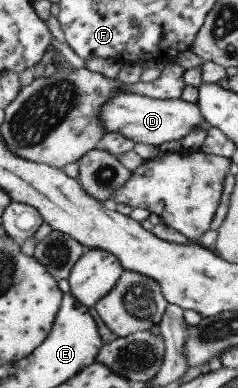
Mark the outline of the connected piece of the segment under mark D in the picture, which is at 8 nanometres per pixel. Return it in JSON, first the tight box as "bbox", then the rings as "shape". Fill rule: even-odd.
{"bbox":[100,93,210,148],"shape":[[[121,93],[112,100],[109,100],[103,106],[100,118],[106,125],[107,132],[121,132],[128,138],[134,139],[137,143],[151,144],[157,148],[158,145],[163,145],[165,141],[179,141],[186,138],[191,132],[199,128],[207,127],[209,131],[210,126],[206,117],[203,115],[202,109],[198,102],[190,103],[183,101],[183,99],[157,99],[151,96],[136,95],[135,93]]]}

